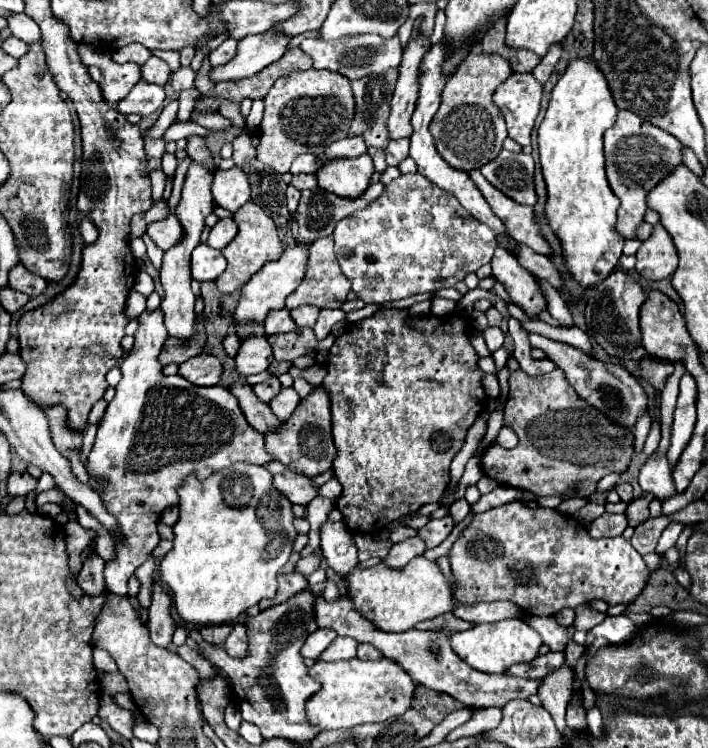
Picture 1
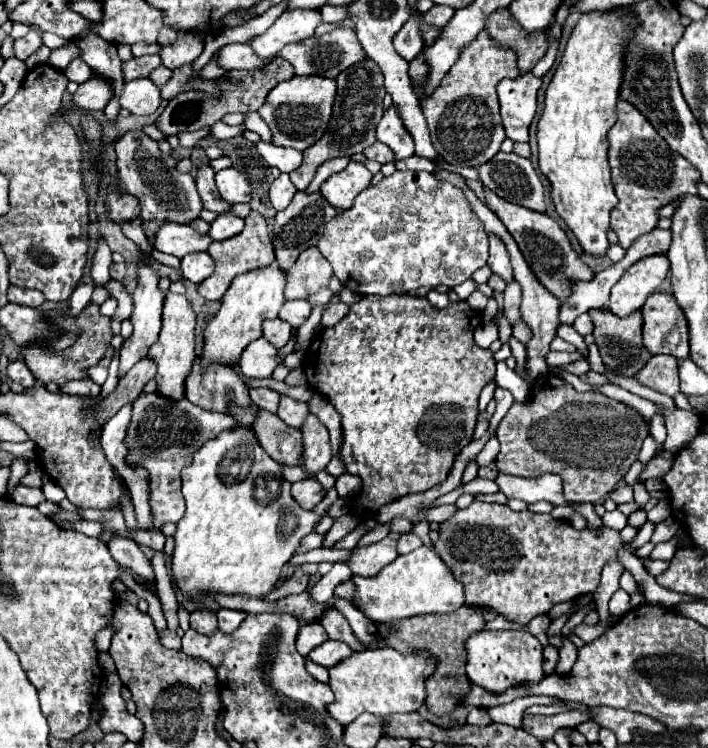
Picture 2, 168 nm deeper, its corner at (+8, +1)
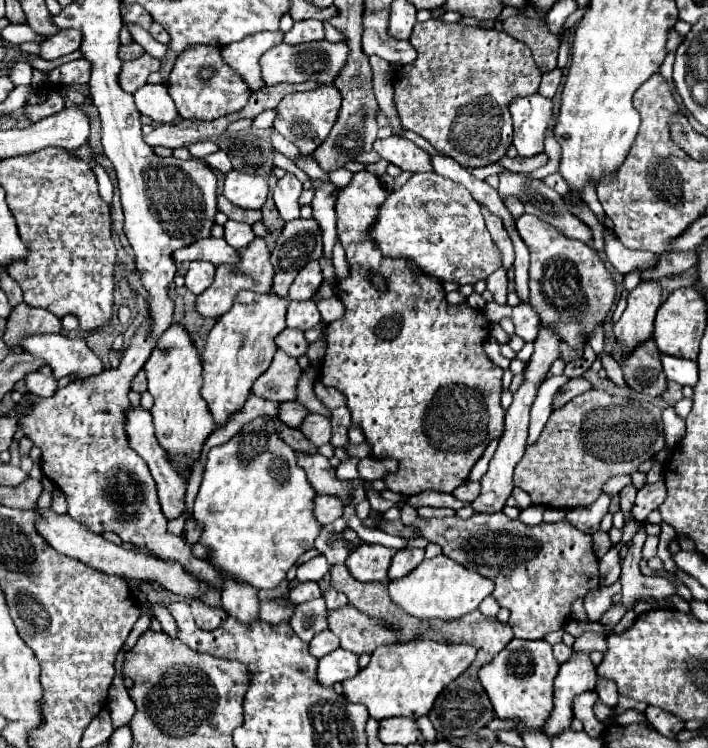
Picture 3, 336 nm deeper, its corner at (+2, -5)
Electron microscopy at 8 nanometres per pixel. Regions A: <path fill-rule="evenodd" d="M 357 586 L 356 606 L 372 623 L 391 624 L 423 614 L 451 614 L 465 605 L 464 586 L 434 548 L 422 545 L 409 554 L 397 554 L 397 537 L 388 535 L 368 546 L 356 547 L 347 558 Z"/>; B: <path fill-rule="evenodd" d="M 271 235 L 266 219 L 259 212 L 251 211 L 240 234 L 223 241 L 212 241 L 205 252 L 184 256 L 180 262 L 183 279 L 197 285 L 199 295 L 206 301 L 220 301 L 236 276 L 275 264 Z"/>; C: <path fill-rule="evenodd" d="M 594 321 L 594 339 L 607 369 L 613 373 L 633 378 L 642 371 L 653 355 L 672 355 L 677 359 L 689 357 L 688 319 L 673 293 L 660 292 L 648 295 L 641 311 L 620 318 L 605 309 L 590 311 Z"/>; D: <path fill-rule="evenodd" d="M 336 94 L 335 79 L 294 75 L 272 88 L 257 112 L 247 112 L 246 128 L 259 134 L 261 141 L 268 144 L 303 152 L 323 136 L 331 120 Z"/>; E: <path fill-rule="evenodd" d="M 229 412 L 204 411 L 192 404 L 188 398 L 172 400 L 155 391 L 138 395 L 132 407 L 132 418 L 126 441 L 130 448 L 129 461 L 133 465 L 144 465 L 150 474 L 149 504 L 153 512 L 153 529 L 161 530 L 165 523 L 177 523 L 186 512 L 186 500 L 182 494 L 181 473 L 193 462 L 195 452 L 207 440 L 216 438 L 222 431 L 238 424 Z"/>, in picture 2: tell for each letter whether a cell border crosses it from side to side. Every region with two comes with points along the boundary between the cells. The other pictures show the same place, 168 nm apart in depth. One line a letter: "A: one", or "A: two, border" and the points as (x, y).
A: two, border (399, 555), (372, 576), (353, 576)
B: two, border (207, 251), (214, 267), (197, 285)
C: two, border (641, 311), (642, 343), (652, 355)
D: two, border (257, 110), (257, 113), (268, 127), (273, 142)
E: one

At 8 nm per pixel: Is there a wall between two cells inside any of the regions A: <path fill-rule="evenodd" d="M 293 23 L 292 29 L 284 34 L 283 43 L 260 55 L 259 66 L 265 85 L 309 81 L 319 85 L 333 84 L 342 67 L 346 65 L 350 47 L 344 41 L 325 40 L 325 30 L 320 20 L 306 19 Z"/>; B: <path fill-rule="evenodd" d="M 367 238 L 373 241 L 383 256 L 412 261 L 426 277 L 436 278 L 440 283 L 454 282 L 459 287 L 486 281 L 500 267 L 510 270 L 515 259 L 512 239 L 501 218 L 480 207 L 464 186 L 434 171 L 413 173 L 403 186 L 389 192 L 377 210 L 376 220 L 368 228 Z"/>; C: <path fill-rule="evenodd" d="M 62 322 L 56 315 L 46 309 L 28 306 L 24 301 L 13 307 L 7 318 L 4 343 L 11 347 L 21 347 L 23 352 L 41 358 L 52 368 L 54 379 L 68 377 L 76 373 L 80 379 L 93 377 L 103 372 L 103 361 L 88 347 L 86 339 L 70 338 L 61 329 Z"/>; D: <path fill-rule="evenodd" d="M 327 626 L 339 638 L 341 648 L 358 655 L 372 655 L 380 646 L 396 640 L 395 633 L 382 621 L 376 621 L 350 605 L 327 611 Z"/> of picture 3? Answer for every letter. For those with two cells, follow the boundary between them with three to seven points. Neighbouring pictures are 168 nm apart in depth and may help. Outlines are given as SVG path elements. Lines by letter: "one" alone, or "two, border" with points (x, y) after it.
A: two, border (324, 39), (294, 44), (282, 43)
B: two, border (483, 209), (481, 212), (484, 224), (499, 250), (502, 266)
C: two, border (62, 330), (49, 333), (29, 333), (18, 343), (19, 346)
D: one

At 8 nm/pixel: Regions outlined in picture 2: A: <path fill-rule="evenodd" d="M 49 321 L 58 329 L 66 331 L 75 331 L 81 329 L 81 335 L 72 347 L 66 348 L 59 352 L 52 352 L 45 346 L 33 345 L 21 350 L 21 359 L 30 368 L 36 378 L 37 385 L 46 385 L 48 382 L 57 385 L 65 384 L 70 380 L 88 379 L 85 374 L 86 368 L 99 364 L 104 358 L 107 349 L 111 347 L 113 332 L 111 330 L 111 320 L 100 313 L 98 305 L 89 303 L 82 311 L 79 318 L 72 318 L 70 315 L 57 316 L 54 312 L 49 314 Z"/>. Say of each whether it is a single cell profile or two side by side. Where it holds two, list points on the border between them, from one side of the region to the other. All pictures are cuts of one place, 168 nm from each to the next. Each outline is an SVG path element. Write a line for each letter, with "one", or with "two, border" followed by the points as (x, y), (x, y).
A: one

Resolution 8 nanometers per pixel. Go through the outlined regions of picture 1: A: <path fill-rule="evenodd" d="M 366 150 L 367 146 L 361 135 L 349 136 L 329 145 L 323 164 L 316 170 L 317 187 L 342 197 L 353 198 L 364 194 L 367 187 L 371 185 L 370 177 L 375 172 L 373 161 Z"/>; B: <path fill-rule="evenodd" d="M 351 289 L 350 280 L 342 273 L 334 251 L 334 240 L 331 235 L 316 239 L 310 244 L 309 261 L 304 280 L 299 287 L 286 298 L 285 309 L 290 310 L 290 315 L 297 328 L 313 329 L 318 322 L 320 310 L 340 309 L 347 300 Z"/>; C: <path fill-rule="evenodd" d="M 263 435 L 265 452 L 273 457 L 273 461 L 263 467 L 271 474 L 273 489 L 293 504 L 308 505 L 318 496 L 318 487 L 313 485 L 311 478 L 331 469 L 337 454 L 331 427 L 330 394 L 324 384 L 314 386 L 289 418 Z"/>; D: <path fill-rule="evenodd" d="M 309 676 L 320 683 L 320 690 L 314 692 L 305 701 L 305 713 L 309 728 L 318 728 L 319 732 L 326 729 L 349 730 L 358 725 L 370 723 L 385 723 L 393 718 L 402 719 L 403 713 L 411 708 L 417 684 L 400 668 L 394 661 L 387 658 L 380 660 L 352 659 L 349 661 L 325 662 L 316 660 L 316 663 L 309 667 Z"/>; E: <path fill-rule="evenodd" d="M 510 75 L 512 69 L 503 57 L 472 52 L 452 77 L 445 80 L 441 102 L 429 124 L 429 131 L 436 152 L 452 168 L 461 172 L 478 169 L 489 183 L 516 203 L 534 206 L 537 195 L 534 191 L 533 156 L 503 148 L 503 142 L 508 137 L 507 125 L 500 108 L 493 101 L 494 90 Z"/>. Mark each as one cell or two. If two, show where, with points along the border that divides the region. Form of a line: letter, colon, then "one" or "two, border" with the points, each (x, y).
A: two, border (365, 153), (353, 157), (337, 157), (325, 160)
B: two, border (320, 309), (313, 304), (301, 304), (290, 310)
C: two, border (273, 460), (278, 460), (293, 471), (310, 478)
D: one
E: two, border (502, 147), (497, 155), (486, 162), (479, 170)

